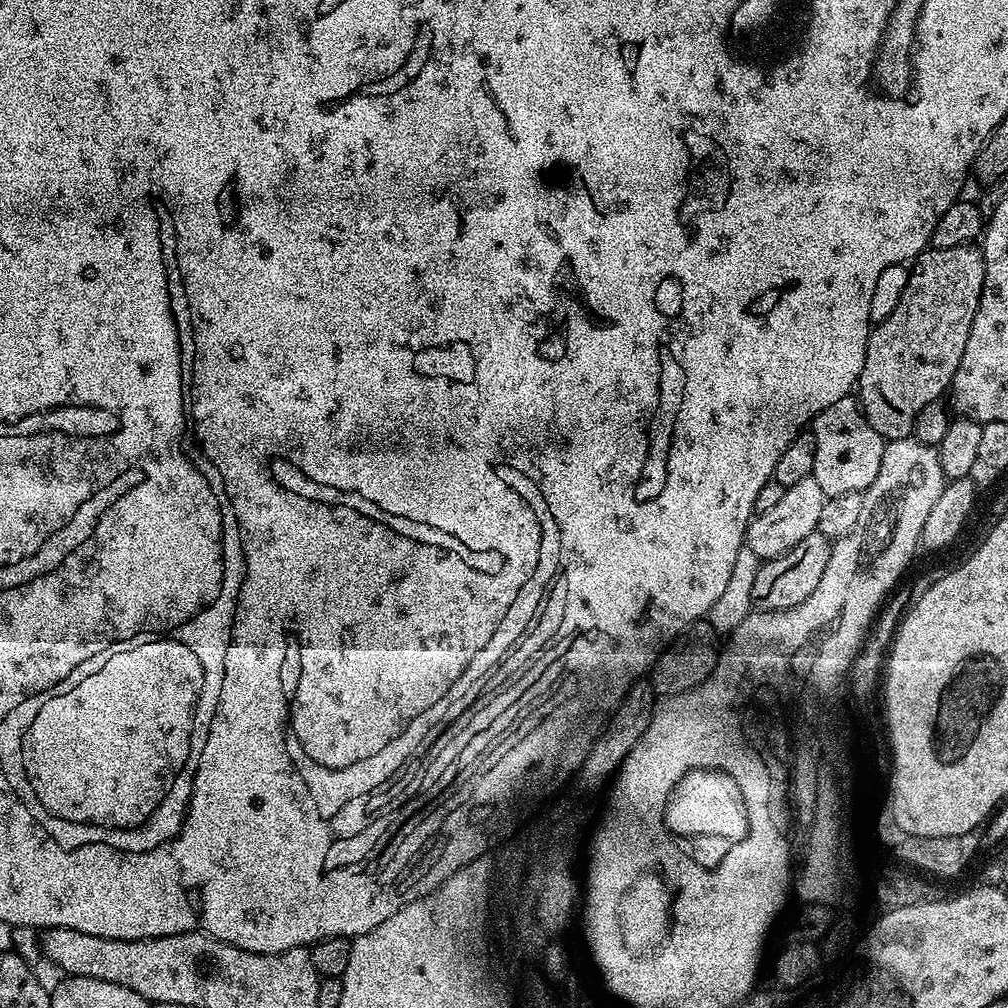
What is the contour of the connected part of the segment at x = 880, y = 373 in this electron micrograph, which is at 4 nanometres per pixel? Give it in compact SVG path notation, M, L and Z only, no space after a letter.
M972 244L949 248L929 247L916 257L911 268L912 273L892 313L868 333L866 362L858 381L858 399L864 417L885 441L909 439L915 433L916 419L924 407L937 403L940 395L949 391L954 374L962 362L966 338L970 338L970 326L974 326L974 314L978 314L984 289L984 254Z

